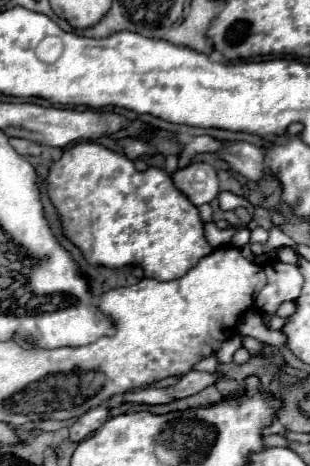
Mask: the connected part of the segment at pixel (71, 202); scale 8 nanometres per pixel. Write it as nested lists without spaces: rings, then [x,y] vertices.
[[[79,142],[67,148],[61,160],[53,162],[49,174],[49,198],[63,218],[65,236],[81,248],[89,264],[107,268],[123,268],[139,264],[147,278],[175,280],[185,276],[203,256],[209,256],[215,248],[205,238],[205,224],[199,210],[183,192],[173,186],[173,180],[165,170],[149,168],[139,172],[125,154],[117,154],[95,142]]]

